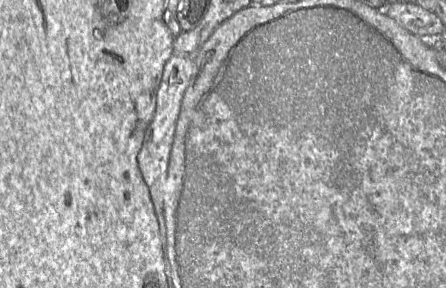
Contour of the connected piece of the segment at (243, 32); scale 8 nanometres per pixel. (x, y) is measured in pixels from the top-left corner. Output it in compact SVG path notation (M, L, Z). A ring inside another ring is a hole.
M277 5L270 9L259 9L259 6L247 6L242 8L216 27L201 47L196 58L196 72L193 75L182 100L169 157L168 173L175 176L175 181L178 181L178 185L183 185L183 189L187 166L188 133L190 133L193 119L203 100L218 82L228 58L240 42L257 25L271 21L286 11L288 11L288 7L284 7L283 5Z

